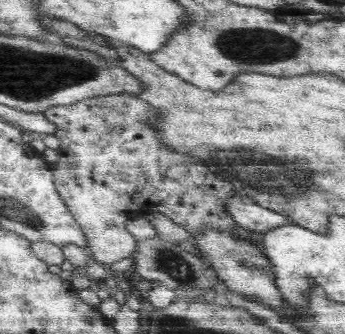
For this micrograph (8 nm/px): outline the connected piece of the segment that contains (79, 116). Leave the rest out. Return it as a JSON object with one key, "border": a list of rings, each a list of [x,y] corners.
{"border":[[[117,93],[87,98],[73,106],[47,108],[44,115],[56,125],[54,135],[61,140],[58,151],[47,155],[53,182],[65,206],[84,232],[92,252],[91,259],[99,264],[109,267],[118,260],[132,256],[136,240],[125,229],[125,222],[129,218],[139,218],[145,212],[161,212],[187,232],[197,232],[197,228],[235,228],[235,219],[229,211],[225,211],[225,202],[227,196],[233,198],[239,193],[233,190],[229,181],[213,173],[199,159],[161,146],[157,140],[157,129],[152,127],[154,111],[143,99],[129,93]]]}

